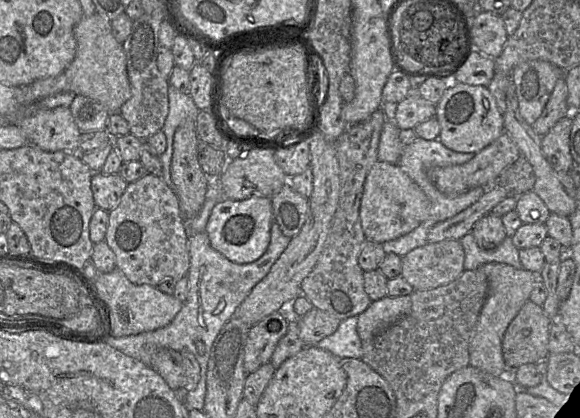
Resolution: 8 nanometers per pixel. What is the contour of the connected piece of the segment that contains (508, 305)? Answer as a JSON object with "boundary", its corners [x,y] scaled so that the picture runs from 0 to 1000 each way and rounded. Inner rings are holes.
{"boundary":[[[840,629],[828,644],[840,663],[843,694],[810,818],[810,873],[850,900],[879,900],[883,890],[876,888],[867,859],[867,804],[898,734],[914,718],[924,675],[931,672],[929,653],[895,646],[869,629]]]}

